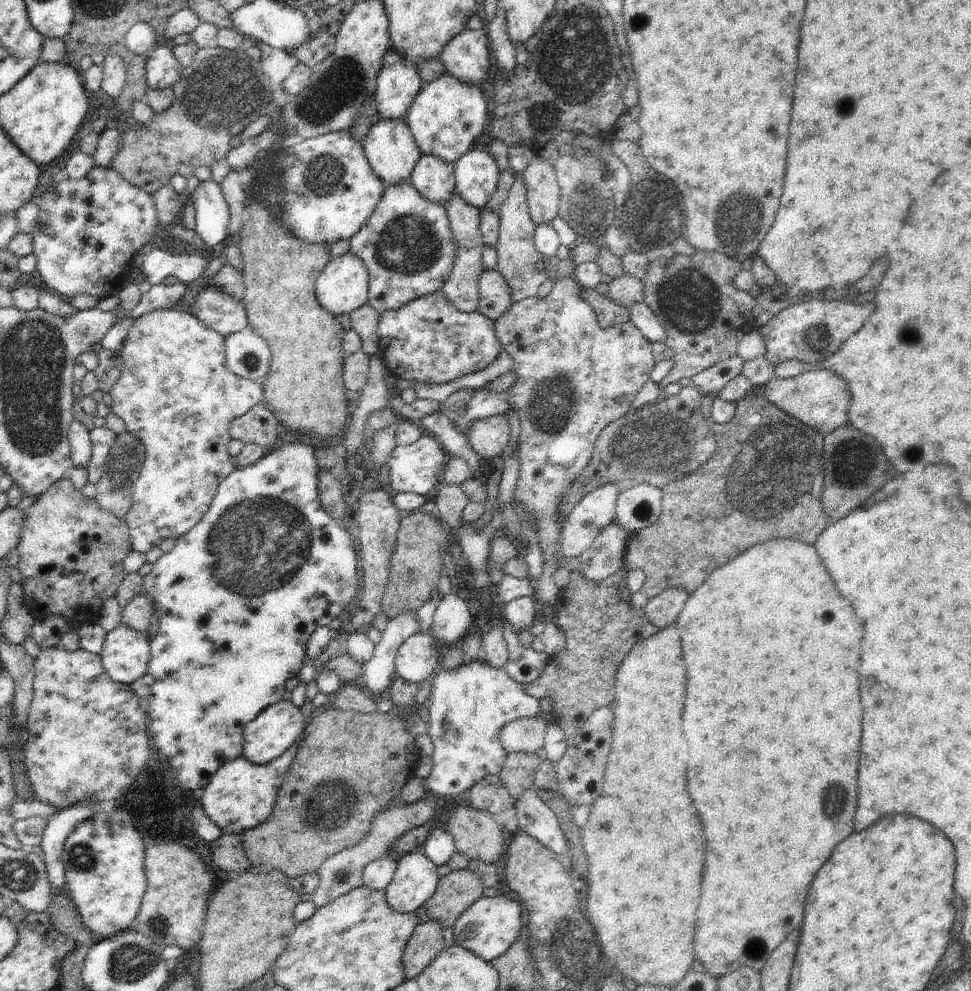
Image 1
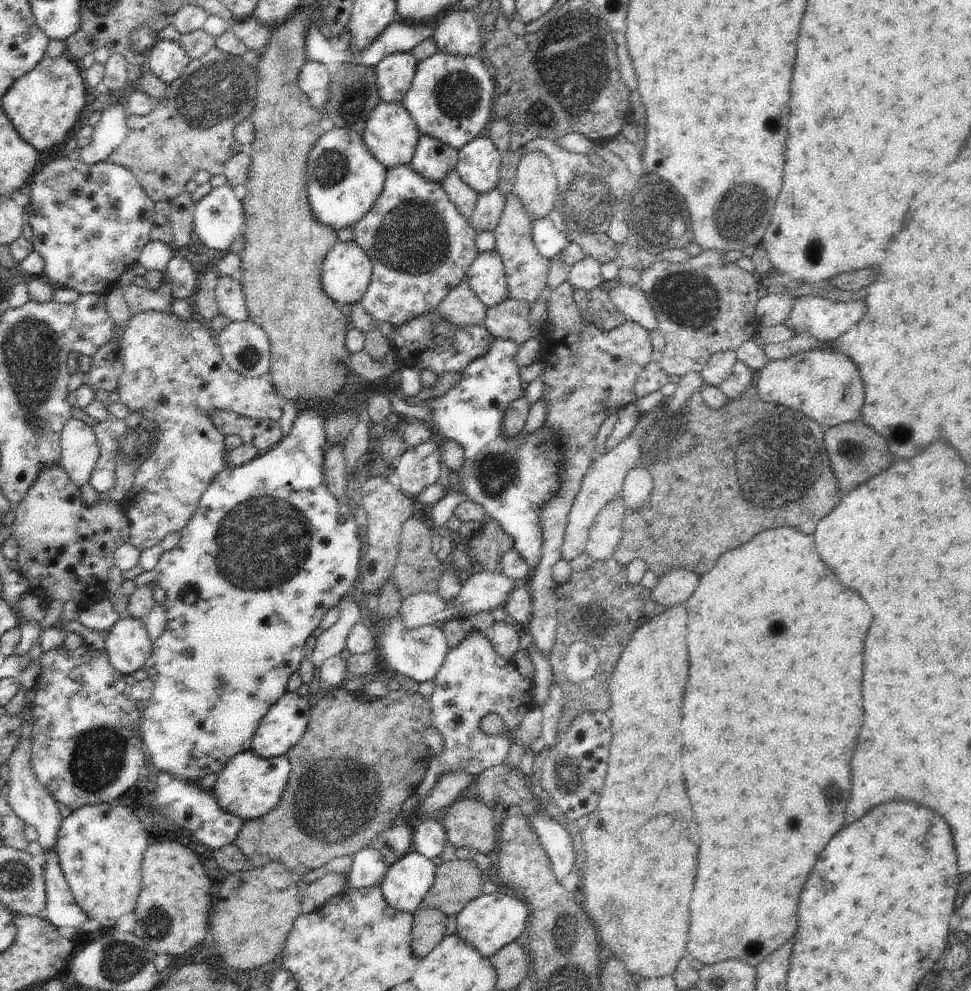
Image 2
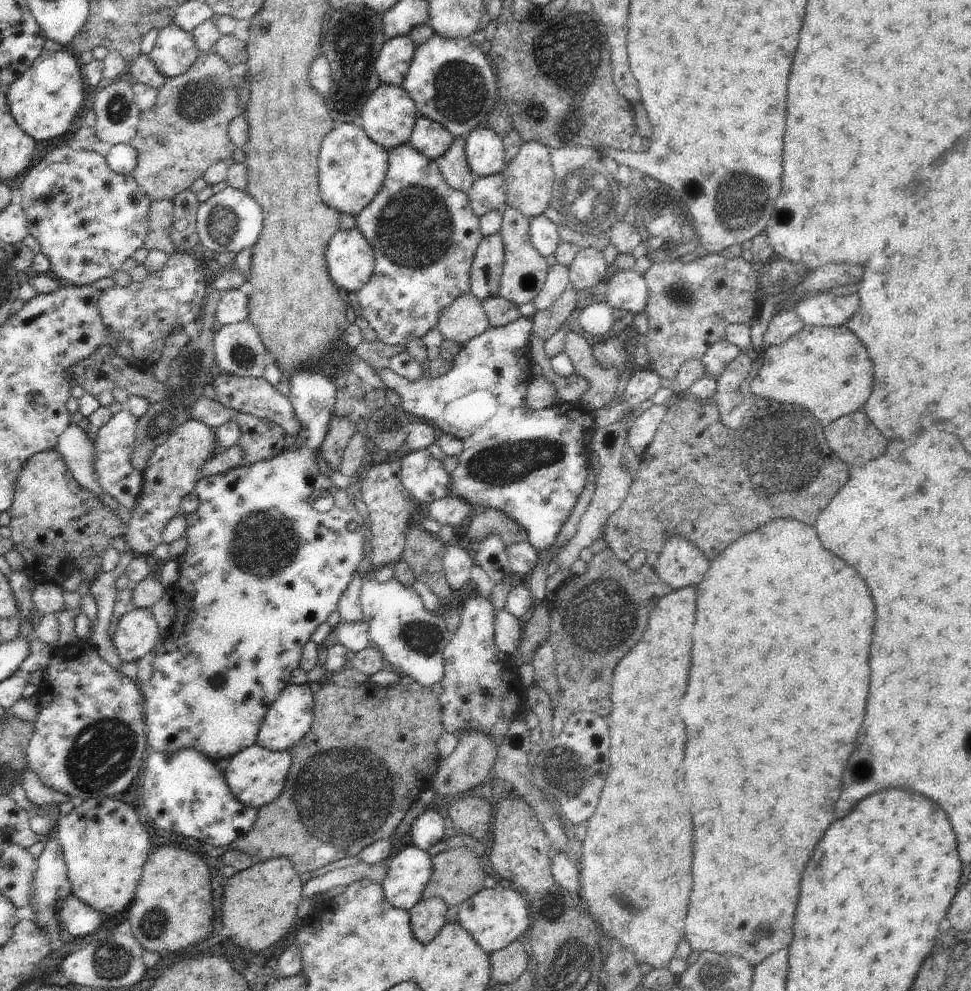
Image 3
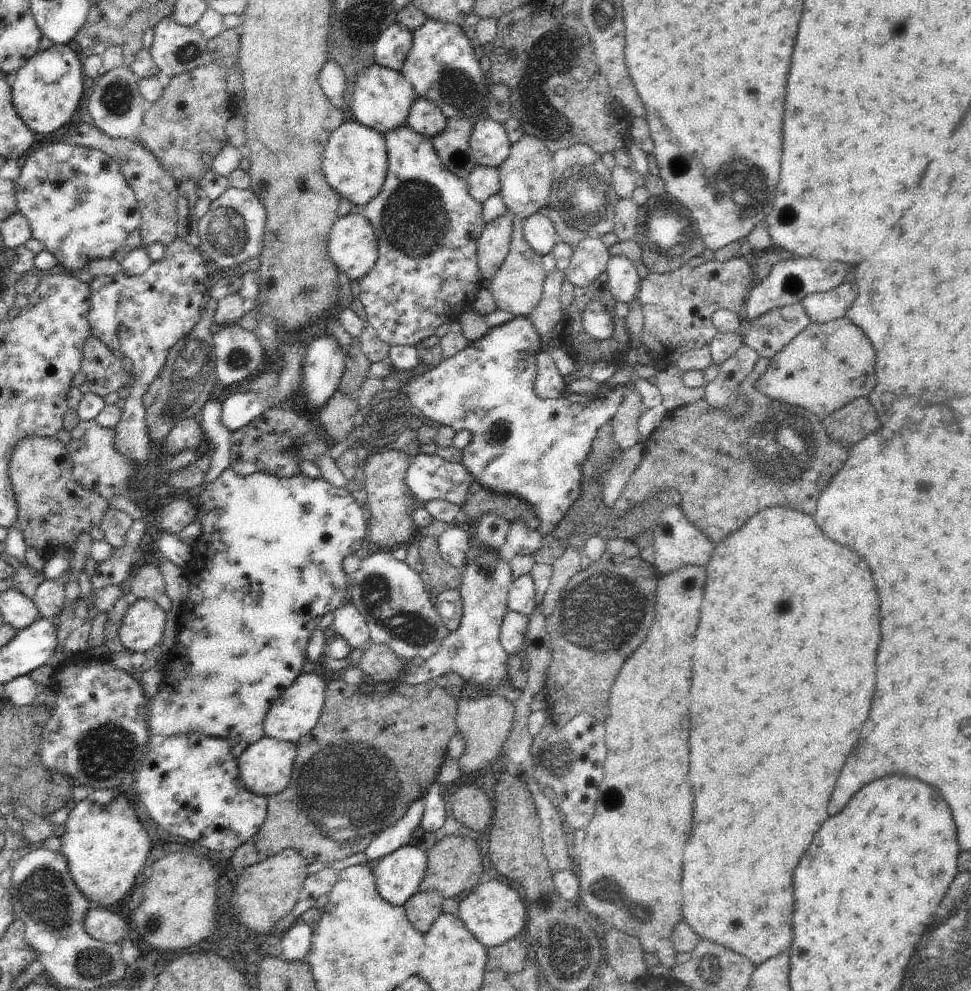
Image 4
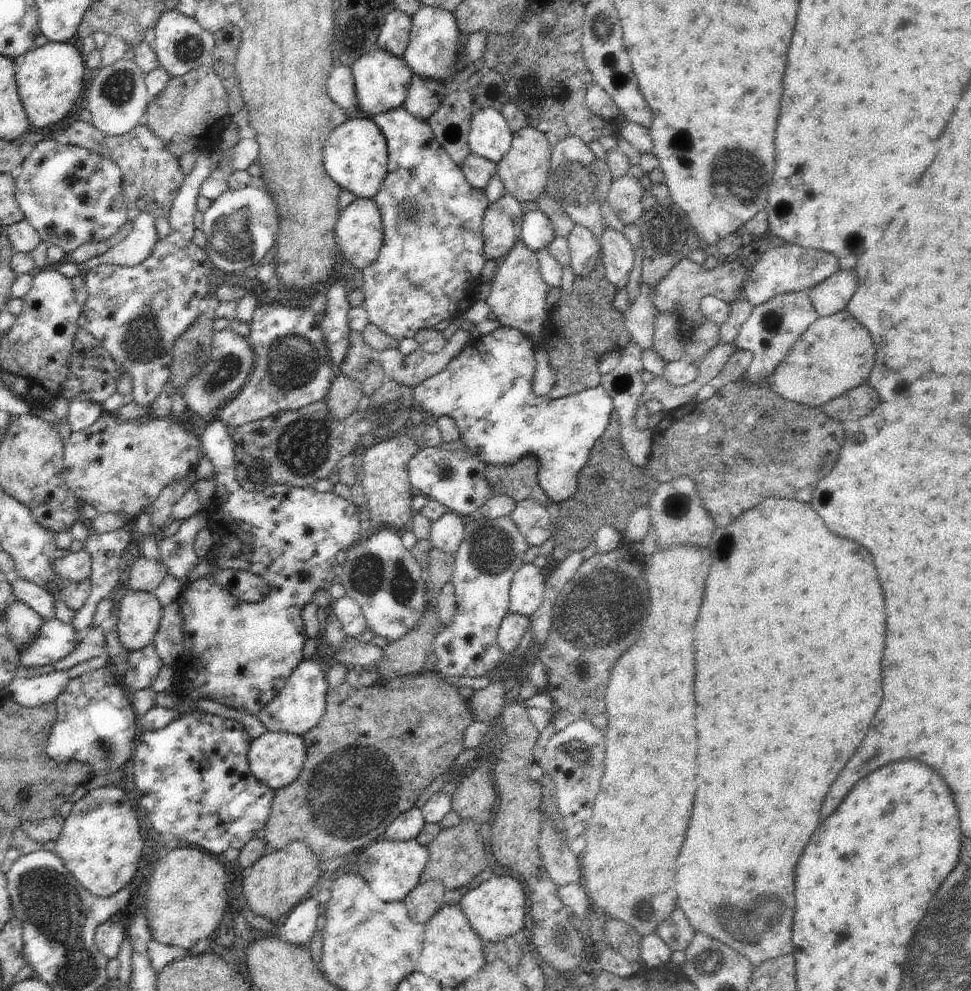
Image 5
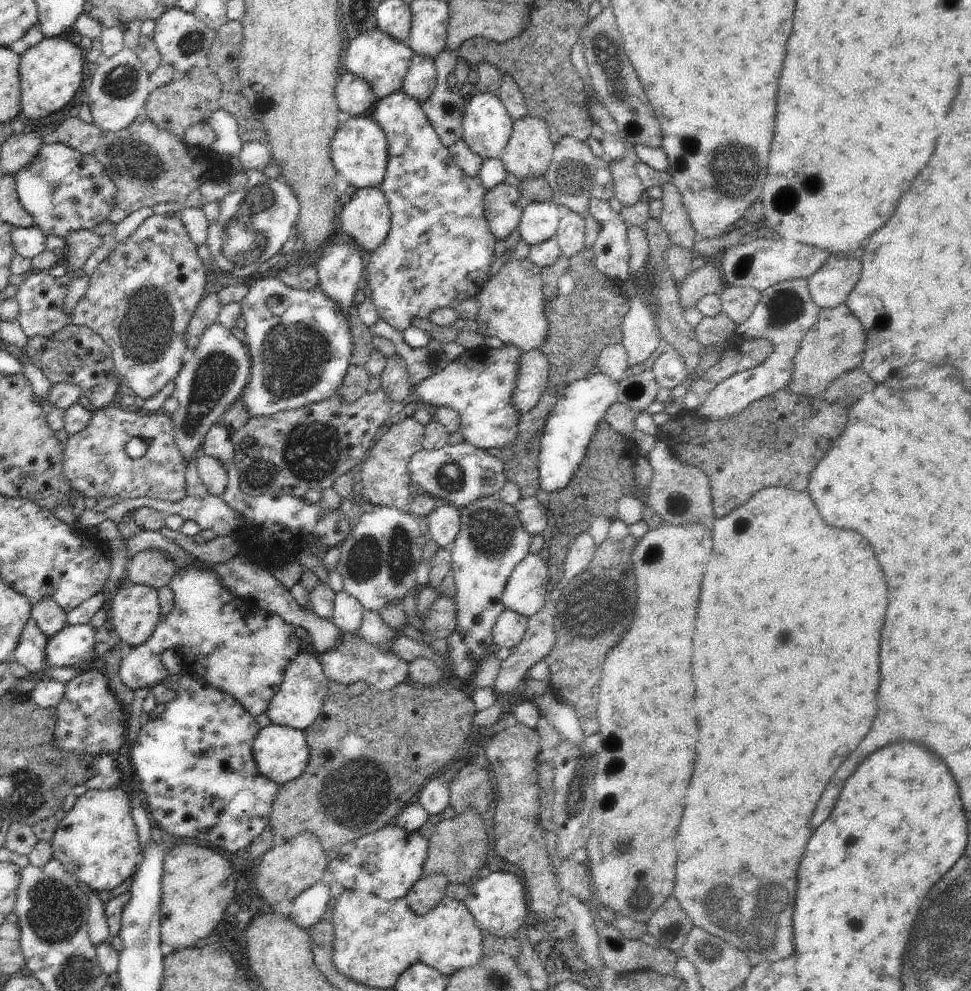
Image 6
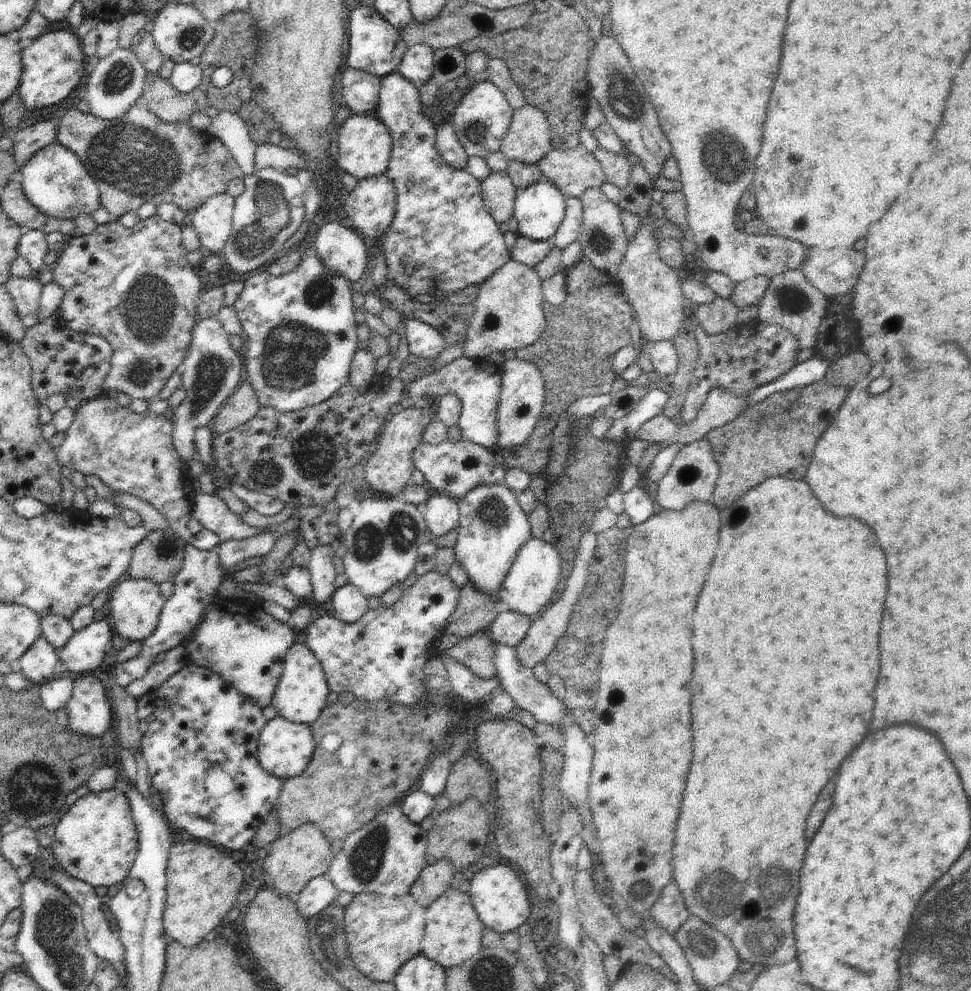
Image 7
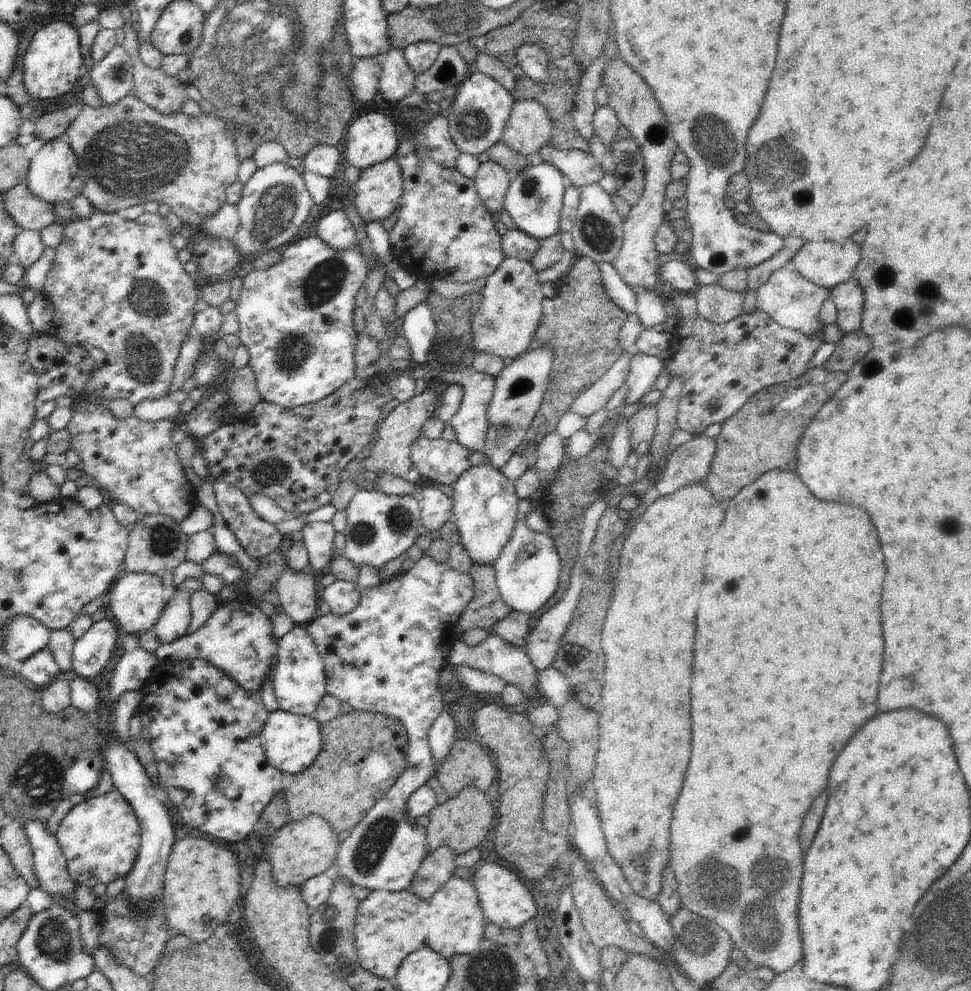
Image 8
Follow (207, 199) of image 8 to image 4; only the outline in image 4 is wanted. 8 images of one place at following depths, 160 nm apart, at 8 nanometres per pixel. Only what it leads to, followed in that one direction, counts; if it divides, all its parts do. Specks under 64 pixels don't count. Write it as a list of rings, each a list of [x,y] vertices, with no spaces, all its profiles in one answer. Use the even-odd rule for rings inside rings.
[[[83,123],[76,128],[76,132],[68,138],[67,143],[74,146],[82,145],[100,149],[119,162],[122,174],[135,192],[141,210],[142,224],[140,225],[140,231],[144,246],[149,247],[155,242],[161,242],[167,247],[174,242],[174,239],[177,238],[178,185],[161,165],[161,162],[147,148],[144,148],[135,136],[115,139],[99,131],[94,125]]]

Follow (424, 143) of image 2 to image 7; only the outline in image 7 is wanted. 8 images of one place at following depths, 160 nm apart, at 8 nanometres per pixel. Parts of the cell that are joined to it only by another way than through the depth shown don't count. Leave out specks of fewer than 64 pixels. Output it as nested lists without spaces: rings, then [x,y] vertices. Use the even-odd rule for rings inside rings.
[[[421,43],[408,48],[398,71],[406,80],[410,80],[418,91],[430,80],[433,72],[435,51],[428,44]]]

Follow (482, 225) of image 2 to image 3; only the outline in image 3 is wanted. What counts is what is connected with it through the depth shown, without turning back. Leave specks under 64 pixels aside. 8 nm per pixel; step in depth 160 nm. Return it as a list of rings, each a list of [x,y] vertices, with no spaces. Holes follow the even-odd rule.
[[[501,174],[478,177],[468,190],[470,207],[479,218],[506,205],[506,184]]]

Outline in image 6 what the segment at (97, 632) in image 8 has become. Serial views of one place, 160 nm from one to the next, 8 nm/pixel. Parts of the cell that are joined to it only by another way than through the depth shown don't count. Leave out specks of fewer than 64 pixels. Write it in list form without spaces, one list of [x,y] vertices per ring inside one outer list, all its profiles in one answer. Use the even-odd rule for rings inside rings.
[[[90,623],[68,625],[49,638],[45,650],[45,663],[50,667],[79,668],[80,664],[92,660],[94,646],[98,644],[96,628]]]

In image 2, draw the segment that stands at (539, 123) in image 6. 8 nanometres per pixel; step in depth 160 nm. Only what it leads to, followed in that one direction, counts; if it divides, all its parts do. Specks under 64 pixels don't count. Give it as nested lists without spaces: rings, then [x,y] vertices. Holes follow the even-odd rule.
[[[537,151],[520,156],[513,193],[535,221],[548,217],[557,199],[557,178],[546,153]]]

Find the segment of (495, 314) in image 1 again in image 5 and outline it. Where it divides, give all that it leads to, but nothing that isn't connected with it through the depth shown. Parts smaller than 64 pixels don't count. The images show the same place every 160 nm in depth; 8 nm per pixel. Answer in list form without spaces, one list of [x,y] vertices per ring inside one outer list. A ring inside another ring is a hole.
[[[511,194],[489,204],[483,216],[483,245],[487,260],[498,260],[508,254],[520,240],[526,207]]]

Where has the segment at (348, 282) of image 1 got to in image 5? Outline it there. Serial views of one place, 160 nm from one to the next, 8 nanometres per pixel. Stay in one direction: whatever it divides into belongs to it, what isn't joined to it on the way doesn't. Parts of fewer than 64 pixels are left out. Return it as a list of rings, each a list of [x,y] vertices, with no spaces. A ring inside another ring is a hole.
[[[357,198],[341,210],[335,224],[335,241],[342,258],[346,258],[356,270],[364,270],[373,263],[383,245],[383,224],[381,212],[373,199]]]

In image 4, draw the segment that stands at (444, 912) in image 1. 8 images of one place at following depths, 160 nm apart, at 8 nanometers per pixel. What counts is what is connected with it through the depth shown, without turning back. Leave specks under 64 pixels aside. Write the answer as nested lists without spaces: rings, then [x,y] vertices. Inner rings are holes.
[[[455,835],[445,836],[438,841],[427,851],[427,869],[419,886],[420,891],[439,890],[444,899],[471,891],[479,884],[484,870],[484,855],[480,852],[478,842],[470,837]]]

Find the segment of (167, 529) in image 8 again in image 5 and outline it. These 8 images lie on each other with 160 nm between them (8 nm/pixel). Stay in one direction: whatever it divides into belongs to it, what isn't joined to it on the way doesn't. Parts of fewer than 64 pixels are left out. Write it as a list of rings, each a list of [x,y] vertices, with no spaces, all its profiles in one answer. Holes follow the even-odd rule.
[[[140,557],[127,569],[124,581],[129,591],[153,593],[164,580],[166,573],[167,568],[162,562]]]

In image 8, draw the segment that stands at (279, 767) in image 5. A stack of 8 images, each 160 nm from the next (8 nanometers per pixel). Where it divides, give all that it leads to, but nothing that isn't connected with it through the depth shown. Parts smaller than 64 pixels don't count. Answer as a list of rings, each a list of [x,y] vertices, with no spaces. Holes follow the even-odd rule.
[[[282,710],[270,713],[263,729],[265,756],[274,768],[292,776],[307,770],[322,751],[321,724],[313,717],[291,714]]]

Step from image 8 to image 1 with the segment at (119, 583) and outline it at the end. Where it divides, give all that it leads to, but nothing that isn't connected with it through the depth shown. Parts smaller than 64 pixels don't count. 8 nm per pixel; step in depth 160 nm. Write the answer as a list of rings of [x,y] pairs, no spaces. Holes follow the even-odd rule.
[[[124,624],[118,625],[114,630],[107,632],[103,647],[99,655],[106,674],[118,684],[134,684],[138,678],[147,673],[147,666],[151,657],[150,641],[146,632],[134,630]]]

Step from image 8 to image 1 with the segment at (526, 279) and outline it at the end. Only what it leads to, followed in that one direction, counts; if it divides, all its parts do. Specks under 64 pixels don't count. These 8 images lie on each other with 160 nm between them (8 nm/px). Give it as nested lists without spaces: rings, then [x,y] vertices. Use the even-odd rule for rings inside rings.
[[[516,172],[506,200],[499,208],[499,235],[497,240],[497,265],[502,278],[511,290],[511,299],[515,303],[528,297],[537,295],[540,285],[549,277],[549,270],[555,260],[538,252],[535,247],[536,224],[531,219],[527,203],[527,188],[522,172]]]

